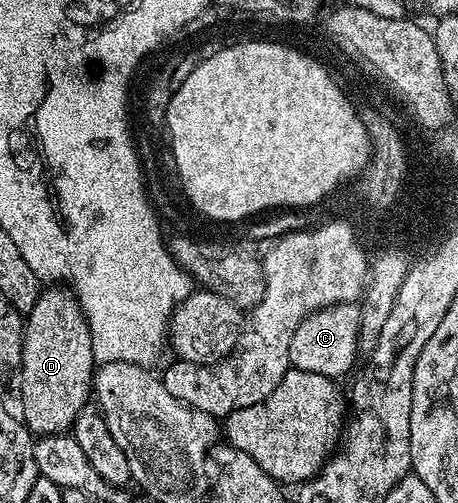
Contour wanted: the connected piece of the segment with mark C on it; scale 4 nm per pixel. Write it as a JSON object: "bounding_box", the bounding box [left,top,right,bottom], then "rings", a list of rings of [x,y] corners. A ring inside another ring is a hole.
{"bounding_box":[288,304,360,379],"rings":[[[331,304],[321,307],[311,313],[294,331],[294,339],[290,339],[290,355],[288,364],[293,369],[310,371],[318,375],[326,375],[340,379],[343,373],[348,373],[360,353],[360,305]]]}

